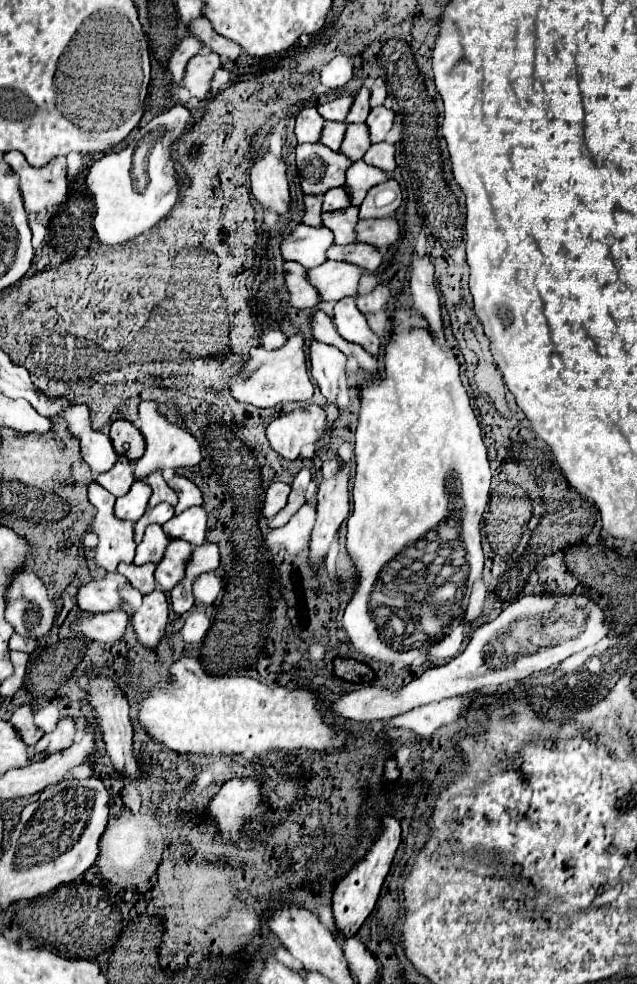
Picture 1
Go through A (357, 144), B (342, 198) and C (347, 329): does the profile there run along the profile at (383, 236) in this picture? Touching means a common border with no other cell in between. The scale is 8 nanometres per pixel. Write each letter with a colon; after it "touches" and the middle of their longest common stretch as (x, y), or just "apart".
A: apart
B: apart
C: apart

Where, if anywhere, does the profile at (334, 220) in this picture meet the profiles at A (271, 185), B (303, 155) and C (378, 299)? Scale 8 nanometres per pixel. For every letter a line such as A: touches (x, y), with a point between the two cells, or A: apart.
A: apart
B: apart
C: apart

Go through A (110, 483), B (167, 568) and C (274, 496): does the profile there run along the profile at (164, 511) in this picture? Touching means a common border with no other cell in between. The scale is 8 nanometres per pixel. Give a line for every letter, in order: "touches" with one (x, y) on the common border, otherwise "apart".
A: apart
B: apart
C: apart

